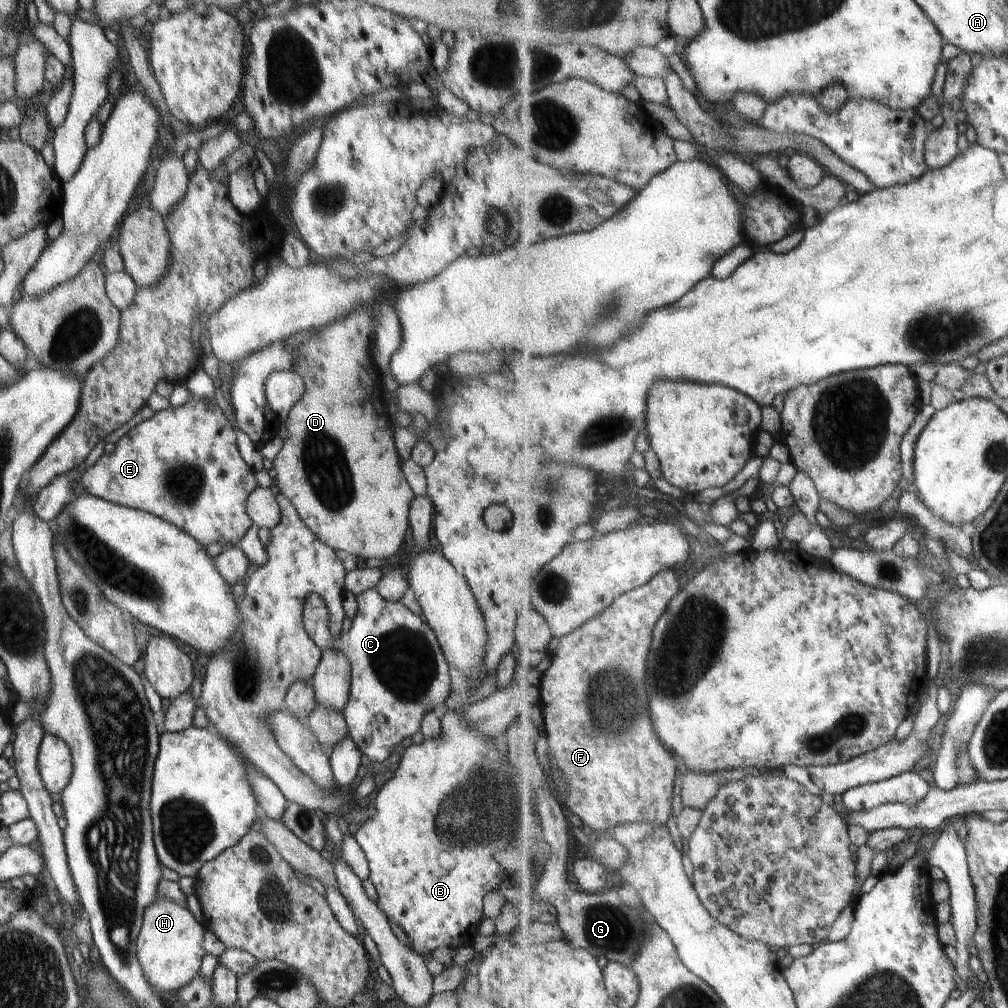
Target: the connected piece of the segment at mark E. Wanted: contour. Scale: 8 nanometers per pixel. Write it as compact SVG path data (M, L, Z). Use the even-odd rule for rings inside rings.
M194 398L179 408L170 406L167 409L156 411L151 419L138 423L137 426L120 438L115 446L109 447L93 466L89 466L86 469L86 472L82 475L82 484L84 484L84 488L86 488L87 492L95 497L123 507L130 507L131 509L144 511L168 521L170 524L187 532L188 535L192 536L192 538L197 540L203 547L211 542L220 543L221 546L235 546L253 524L246 512L246 503L248 495L258 487L254 474L255 471L252 470L249 467L249 464L246 464L246 461L240 456L234 426L232 422L224 416L220 404L216 401L211 403Z

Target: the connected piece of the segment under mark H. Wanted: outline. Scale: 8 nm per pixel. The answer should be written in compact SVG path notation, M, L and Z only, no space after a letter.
M158 896L146 907L135 942L136 952L147 981L158 994L177 991L200 974L200 965L205 955L202 947L205 932L206 927L198 923L187 905Z

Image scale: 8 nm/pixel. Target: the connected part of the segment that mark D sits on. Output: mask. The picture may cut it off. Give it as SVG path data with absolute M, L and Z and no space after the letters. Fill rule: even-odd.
M372 305L370 307L360 307L345 319L326 325L317 329L319 332L312 336L310 340L302 343L296 348L297 358L295 364L291 367L302 377L305 384L305 393L303 397L292 407L288 413L288 418L284 424L288 431L288 438L283 441L283 447L273 460L274 468L271 472L274 479L274 490L282 493L296 507L298 514L304 521L304 524L324 543L334 550L344 550L352 556L363 557L367 560L386 560L394 556L400 546L406 530L408 530L408 513L412 499L415 497L413 490L410 488L406 477L402 472L402 460L400 460L395 442L393 441L393 426L391 422L388 403L384 400L383 392L386 390L381 370L376 364L373 357L373 322L372 322Z

